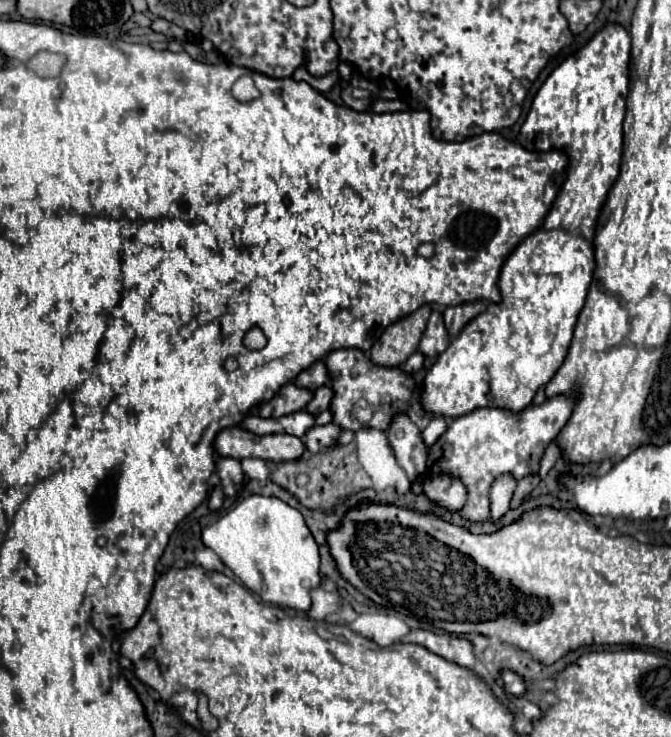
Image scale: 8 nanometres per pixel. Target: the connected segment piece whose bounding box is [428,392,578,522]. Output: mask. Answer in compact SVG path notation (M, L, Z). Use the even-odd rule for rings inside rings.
M560 394L546 398L544 404L530 404L520 412L510 412L506 408L476 408L470 414L458 416L450 422L450 428L438 438L434 450L430 448L428 472L450 472L460 478L468 488L468 500L462 508L462 516L472 522L482 522L490 516L488 490L494 478L504 472L512 472L516 480L536 474L540 468L540 458L550 440L554 440L576 406L578 394Z

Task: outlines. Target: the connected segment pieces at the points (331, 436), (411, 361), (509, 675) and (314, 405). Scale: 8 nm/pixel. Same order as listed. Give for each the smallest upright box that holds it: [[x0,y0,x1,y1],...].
[[304,422,342,454],[402,352,424,374],[502,670,526,696],[306,384,332,416]]

